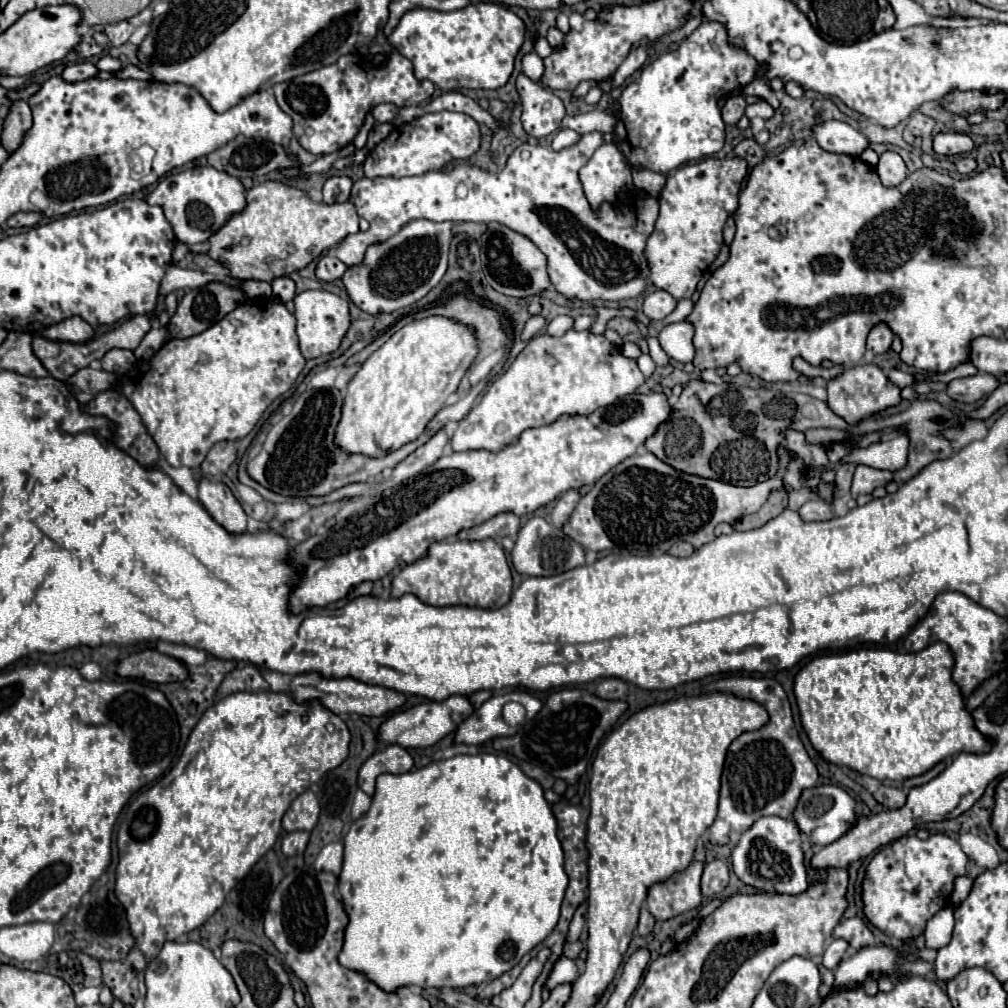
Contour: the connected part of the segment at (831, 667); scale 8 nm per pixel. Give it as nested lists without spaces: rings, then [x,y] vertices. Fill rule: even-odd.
[[[934,642],[928,648],[910,654],[860,648],[846,654],[818,656],[808,662],[794,680],[794,694],[804,730],[812,746],[826,760],[878,780],[906,780],[920,776],[958,752],[988,752],[994,744],[980,730],[974,730],[974,718],[966,708],[958,684],[952,680],[952,668],[954,654],[944,642]]]

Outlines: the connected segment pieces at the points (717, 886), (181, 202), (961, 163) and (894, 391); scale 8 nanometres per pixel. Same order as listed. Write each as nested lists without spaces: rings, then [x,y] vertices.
[[[720,858],[706,862],[702,872],[702,894],[706,898],[712,898],[720,894],[728,884],[728,864]]]
[[[200,166],[200,168],[182,170],[178,174],[168,174],[148,194],[146,202],[158,204],[164,210],[180,242],[198,244],[198,242],[206,242],[208,236],[226,222],[226,218],[244,210],[246,190],[238,178],[226,172],[220,172],[212,166]]]
[[[964,156],[964,158],[960,158],[960,160],[956,160],[956,170],[962,174],[962,176],[968,176],[968,174],[972,174],[974,170],[976,170],[976,160],[972,158],[972,156]]]
[[[874,364],[846,368],[842,376],[828,382],[828,406],[830,406],[830,410],[850,424],[860,422],[860,420],[864,420],[876,412],[882,412],[888,406],[896,406],[900,400],[902,400],[900,388],[896,388],[884,376],[884,372]]]

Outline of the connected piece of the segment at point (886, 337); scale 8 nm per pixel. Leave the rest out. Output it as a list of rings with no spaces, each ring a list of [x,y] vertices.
[[[880,322],[870,330],[868,340],[866,340],[866,348],[870,352],[874,352],[874,354],[882,354],[882,352],[886,352],[890,348],[892,338],[894,338],[892,330],[884,322]]]

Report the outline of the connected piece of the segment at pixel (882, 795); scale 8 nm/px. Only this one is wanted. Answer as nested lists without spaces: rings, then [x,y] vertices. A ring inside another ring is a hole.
[[[880,786],[878,792],[874,794],[874,798],[884,806],[884,808],[902,808],[906,804],[906,792],[900,788],[892,788],[892,786]]]

